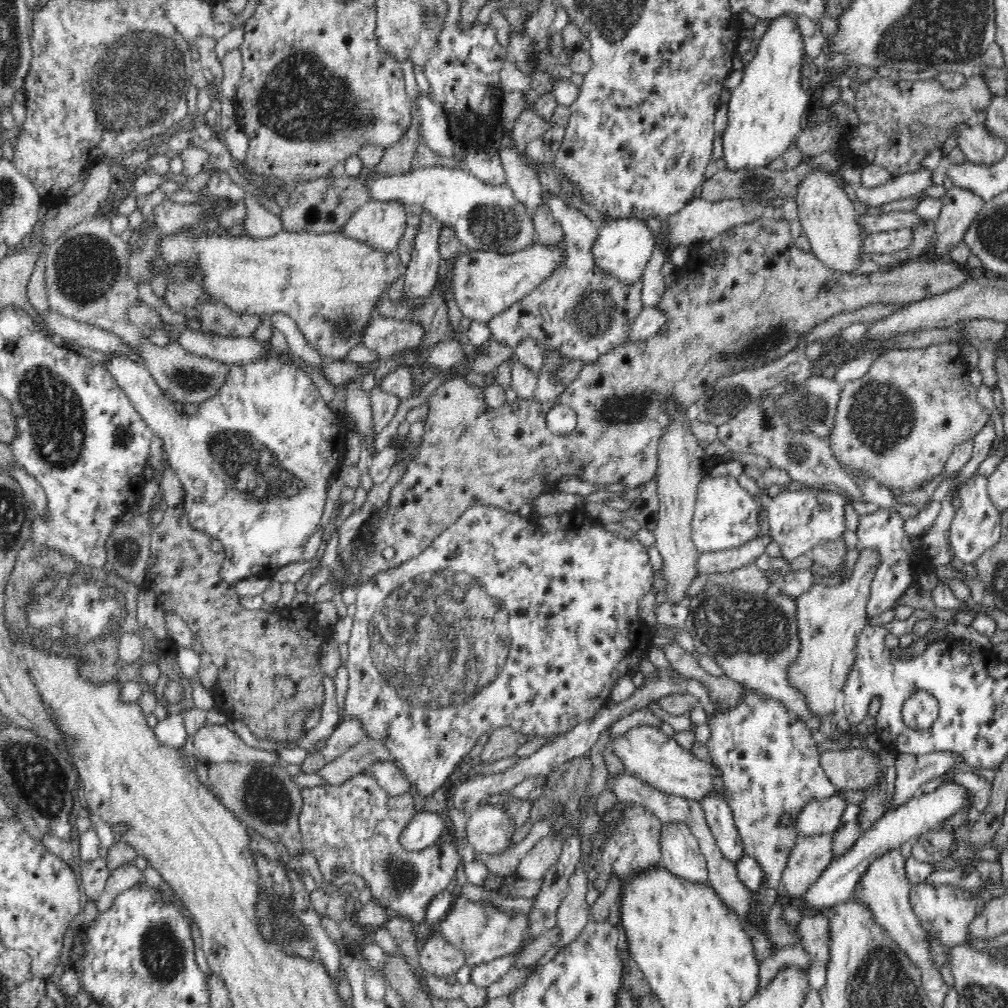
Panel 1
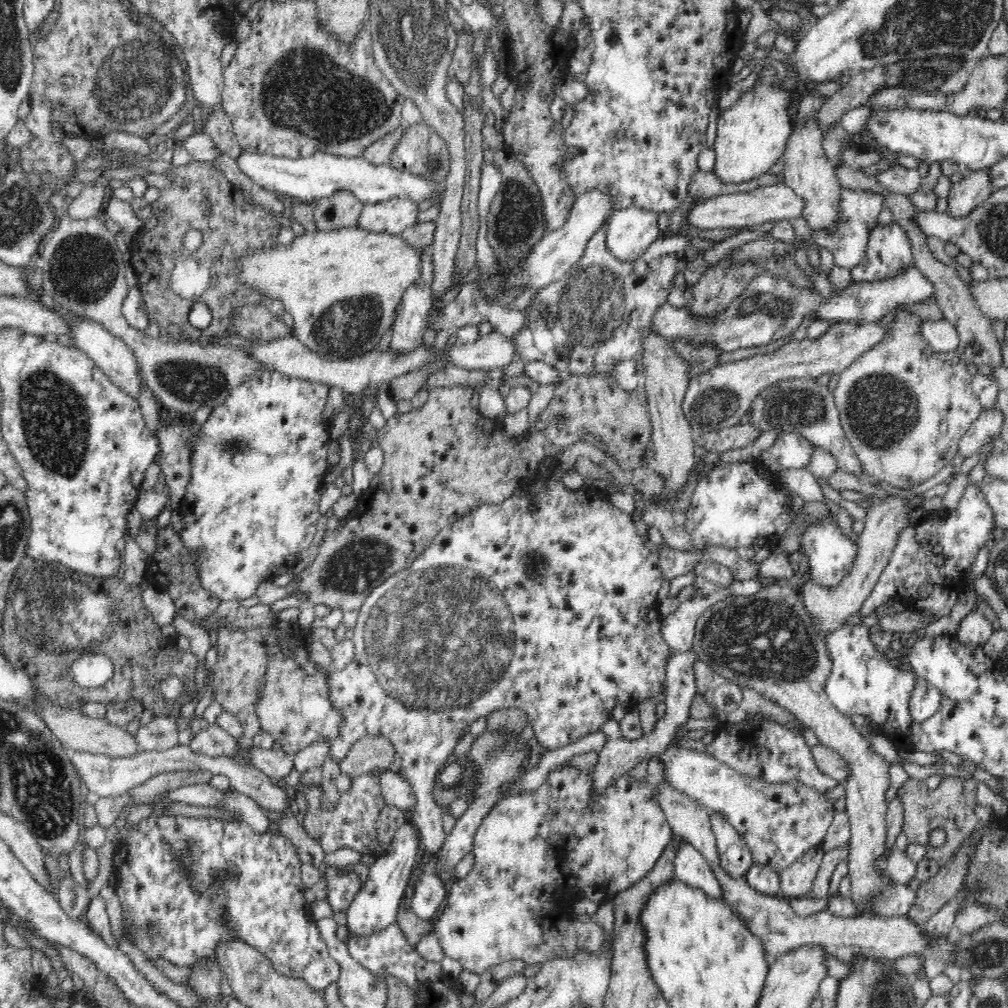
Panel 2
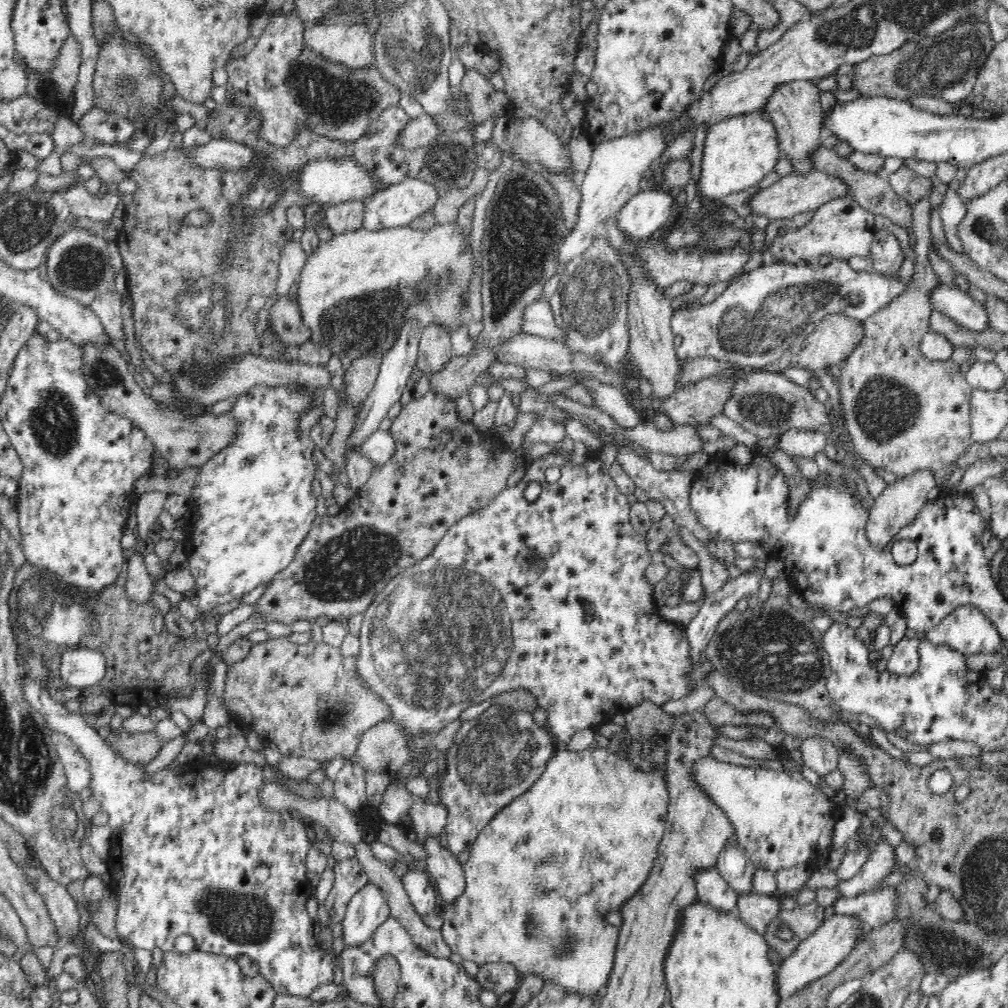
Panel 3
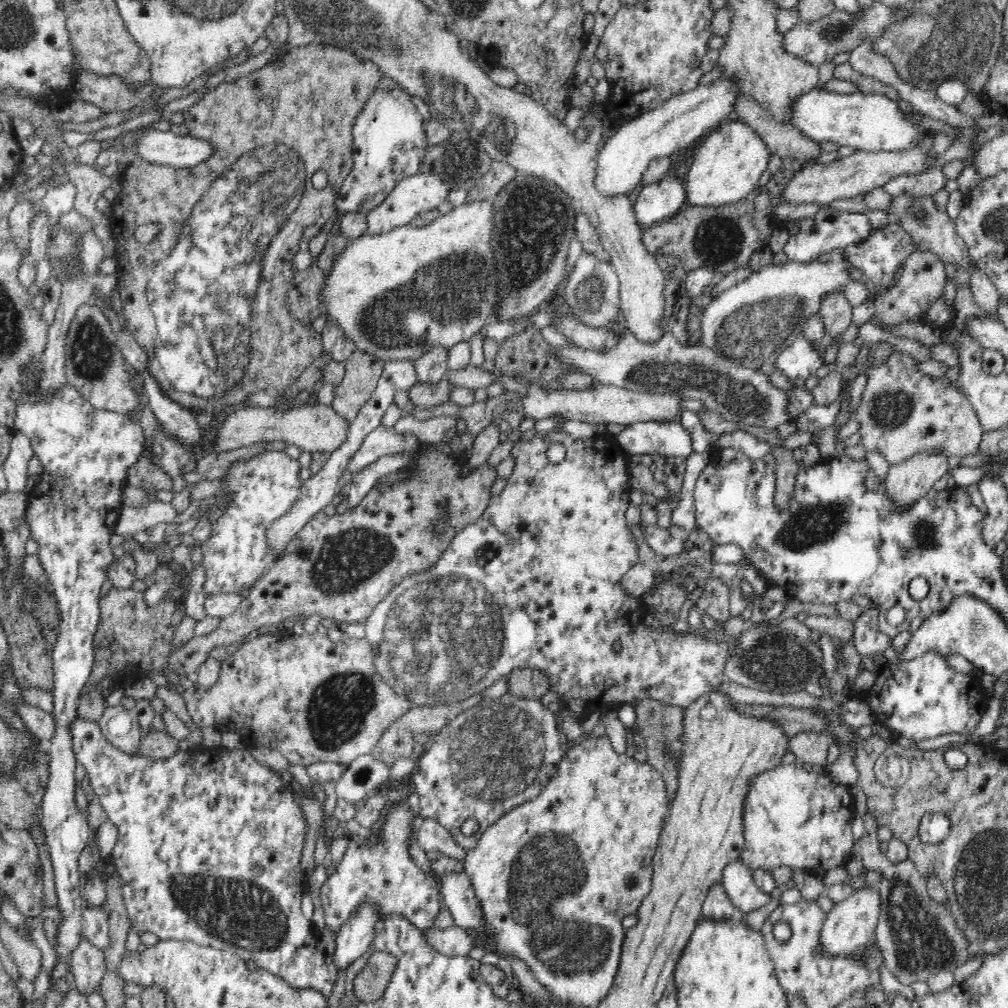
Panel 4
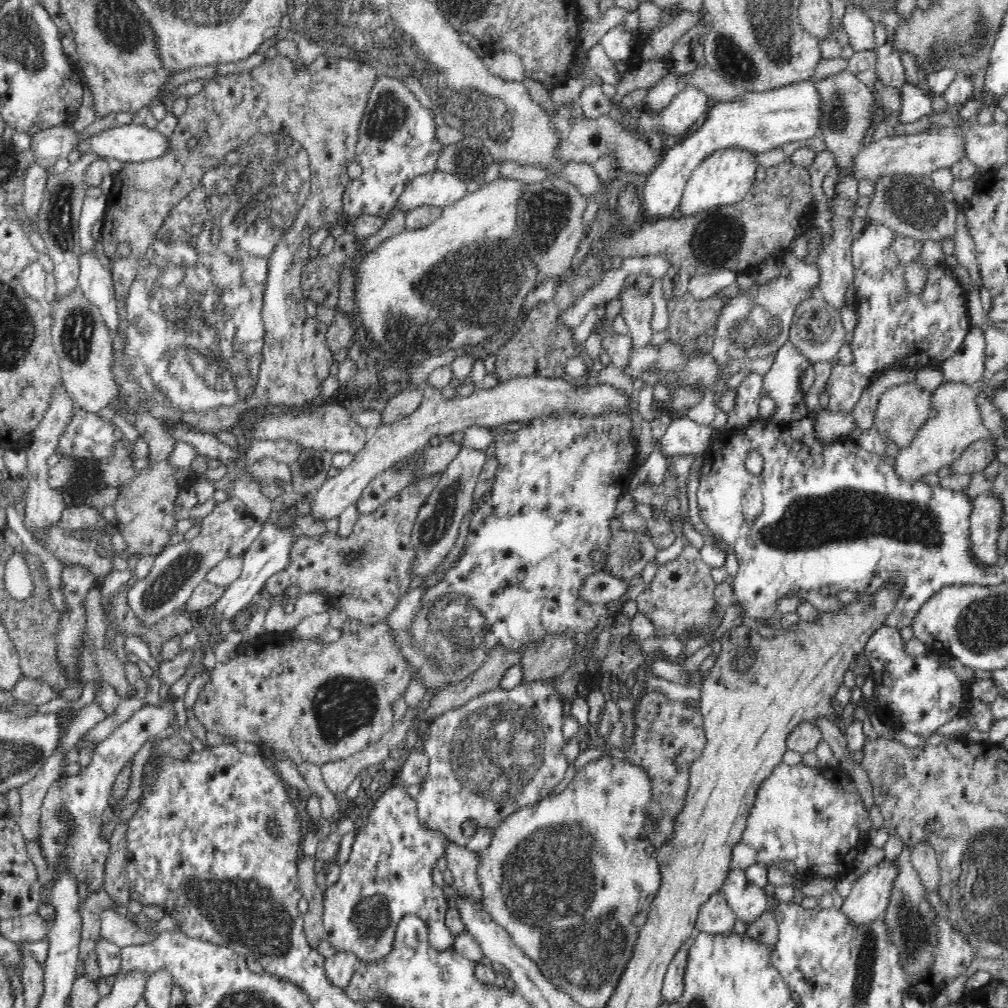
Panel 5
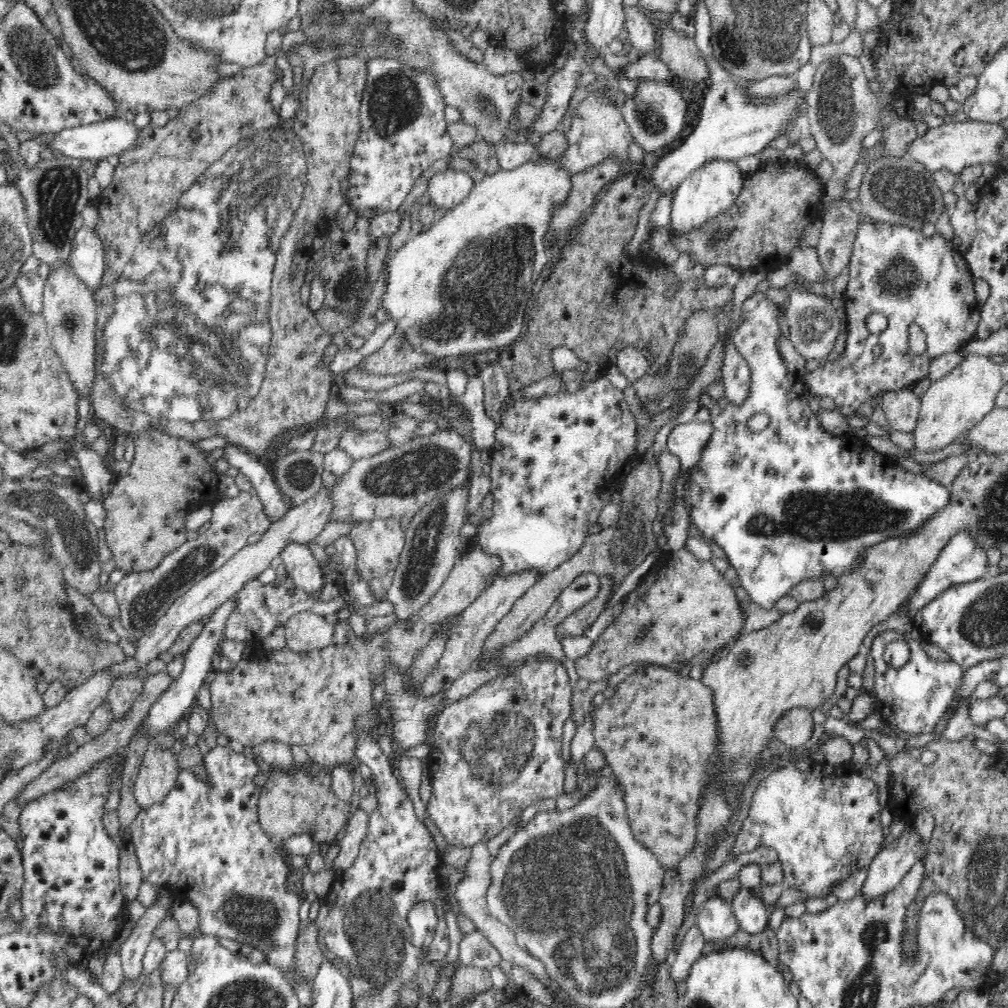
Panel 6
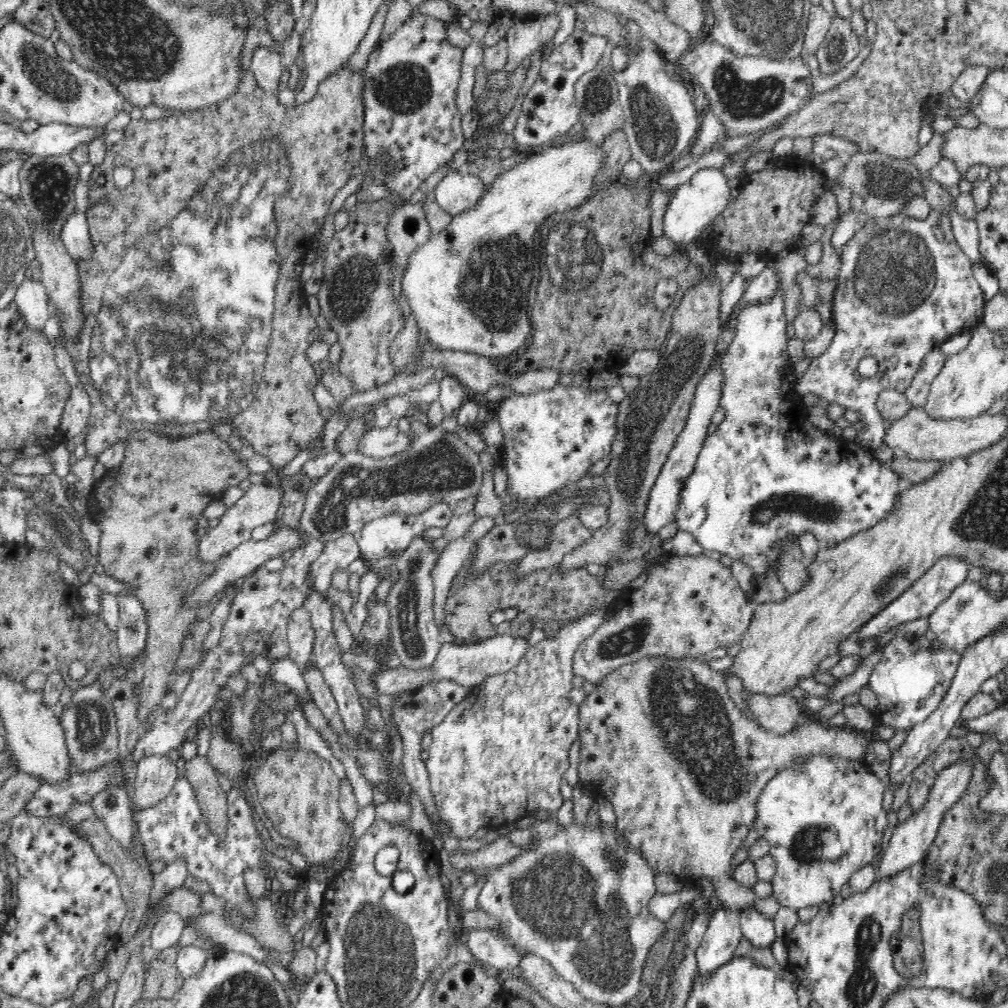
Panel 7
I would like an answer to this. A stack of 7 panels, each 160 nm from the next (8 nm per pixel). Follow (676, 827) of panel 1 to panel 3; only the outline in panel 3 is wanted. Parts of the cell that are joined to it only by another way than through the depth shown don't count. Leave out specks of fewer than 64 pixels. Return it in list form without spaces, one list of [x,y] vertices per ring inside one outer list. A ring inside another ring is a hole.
[[[715,866],[698,869],[693,879],[695,880],[698,900],[710,903],[719,912],[735,911],[736,891],[722,878]]]

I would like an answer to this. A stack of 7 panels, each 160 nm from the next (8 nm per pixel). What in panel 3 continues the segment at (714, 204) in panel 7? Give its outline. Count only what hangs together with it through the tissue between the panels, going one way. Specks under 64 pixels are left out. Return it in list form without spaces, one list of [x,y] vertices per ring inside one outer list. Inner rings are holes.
[[[764,110],[731,116],[708,127],[697,189],[704,198],[716,200],[755,187],[774,171],[776,162],[783,156],[776,127]]]

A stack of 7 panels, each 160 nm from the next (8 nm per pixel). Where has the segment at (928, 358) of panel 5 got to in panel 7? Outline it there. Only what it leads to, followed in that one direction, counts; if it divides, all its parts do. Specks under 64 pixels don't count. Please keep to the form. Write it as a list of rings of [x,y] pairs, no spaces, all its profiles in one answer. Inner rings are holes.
[[[928,210],[926,220],[910,220],[910,234],[924,236],[924,244],[928,246],[934,259],[936,282],[928,298],[906,314],[886,314],[872,312],[868,300],[856,296],[860,290],[858,272],[862,270],[862,227],[857,234],[841,248],[840,270],[836,280],[836,288],[832,306],[831,323],[835,335],[829,347],[819,357],[811,359],[811,363],[795,382],[794,390],[801,395],[816,394],[826,398],[829,403],[836,402],[846,409],[858,412],[864,430],[857,434],[854,442],[868,450],[876,450],[885,444],[887,430],[884,427],[881,411],[877,408],[877,398],[882,391],[892,390],[904,393],[914,380],[922,360],[928,352],[940,347],[945,340],[960,332],[971,331],[982,323],[983,310],[987,298],[974,279],[973,263],[960,250],[953,235],[949,215],[941,215],[938,211]],[[866,356],[874,356],[879,364],[877,373],[872,377],[862,377],[858,373],[858,362]]]

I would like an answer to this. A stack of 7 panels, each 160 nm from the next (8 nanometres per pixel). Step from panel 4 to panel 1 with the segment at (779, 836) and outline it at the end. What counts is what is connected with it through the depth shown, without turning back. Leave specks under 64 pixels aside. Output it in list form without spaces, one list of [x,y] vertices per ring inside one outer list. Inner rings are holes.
[[[640,725],[628,729],[610,742],[613,753],[624,764],[625,772],[648,783],[660,792],[700,801],[710,793],[720,793],[725,798],[721,771],[709,760],[698,759],[682,748],[670,733],[660,727]],[[838,792],[806,804],[793,822],[798,838],[834,832],[840,824],[846,806],[846,799]]]

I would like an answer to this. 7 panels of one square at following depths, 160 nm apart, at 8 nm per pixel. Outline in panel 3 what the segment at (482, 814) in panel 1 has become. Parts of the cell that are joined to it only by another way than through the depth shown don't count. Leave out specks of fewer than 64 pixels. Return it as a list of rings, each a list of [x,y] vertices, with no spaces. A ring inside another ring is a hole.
[[[594,743],[582,752],[572,752],[559,746],[540,778],[526,792],[498,811],[471,844],[469,858],[463,864],[465,891],[458,896],[457,901],[444,907],[441,936],[446,945],[454,954],[460,955],[463,961],[468,960],[479,966],[496,962],[512,964],[520,974],[540,976],[544,982],[556,984],[568,992],[584,996],[596,995],[600,988],[608,984],[619,936],[619,928],[608,923],[605,917],[610,912],[622,910],[622,905],[646,882],[666,830],[668,811],[669,794],[665,780],[658,773],[642,771],[638,767],[638,760],[621,758],[609,747],[596,747]]]

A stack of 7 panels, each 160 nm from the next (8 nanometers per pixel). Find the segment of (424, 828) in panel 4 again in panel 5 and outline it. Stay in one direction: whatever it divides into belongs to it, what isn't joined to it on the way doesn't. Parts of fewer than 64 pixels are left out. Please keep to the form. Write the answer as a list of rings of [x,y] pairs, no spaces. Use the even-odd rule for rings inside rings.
[[[452,841],[445,844],[447,868],[452,872],[454,882],[449,887],[458,897],[482,903],[482,889],[477,877],[477,866],[481,852],[472,852]]]

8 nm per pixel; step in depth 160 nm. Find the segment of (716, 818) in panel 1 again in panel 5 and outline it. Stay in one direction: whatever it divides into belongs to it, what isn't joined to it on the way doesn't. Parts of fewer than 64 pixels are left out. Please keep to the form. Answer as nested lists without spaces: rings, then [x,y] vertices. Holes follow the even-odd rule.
[[[730,869],[721,890],[734,915],[747,926],[768,908],[764,889],[752,884],[742,869]]]

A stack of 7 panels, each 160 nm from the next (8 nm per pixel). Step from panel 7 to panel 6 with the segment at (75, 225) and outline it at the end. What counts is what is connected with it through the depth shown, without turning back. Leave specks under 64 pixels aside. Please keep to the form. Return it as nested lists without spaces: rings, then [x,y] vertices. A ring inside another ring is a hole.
[[[83,225],[83,228],[76,232],[68,260],[76,276],[92,291],[100,288],[105,268],[105,252],[94,229]]]

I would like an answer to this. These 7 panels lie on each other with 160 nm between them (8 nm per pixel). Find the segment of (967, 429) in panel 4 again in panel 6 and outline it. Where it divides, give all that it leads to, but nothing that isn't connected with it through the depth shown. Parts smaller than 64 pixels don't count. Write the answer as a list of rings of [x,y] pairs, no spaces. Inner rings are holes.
[[[911,389],[890,391],[882,398],[880,408],[885,411],[890,429],[913,433],[918,422],[921,399]]]

